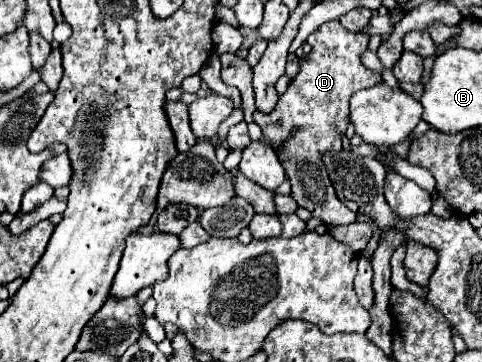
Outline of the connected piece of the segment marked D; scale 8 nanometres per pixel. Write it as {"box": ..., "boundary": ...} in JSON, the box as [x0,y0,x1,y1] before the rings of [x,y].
{"box":[254,20,382,226],"boundary":[[[334,20],[322,24],[310,36],[322,36],[322,42],[312,44],[310,56],[300,62],[300,72],[278,98],[274,110],[268,114],[254,110],[254,122],[262,128],[264,138],[274,144],[286,178],[292,184],[292,198],[302,208],[310,210],[312,216],[322,218],[326,226],[344,226],[356,222],[356,214],[338,200],[322,156],[326,152],[336,154],[342,150],[342,136],[350,124],[350,96],[358,90],[380,84],[382,76],[362,64],[362,54],[368,50],[368,34],[348,32],[338,20]]]}

